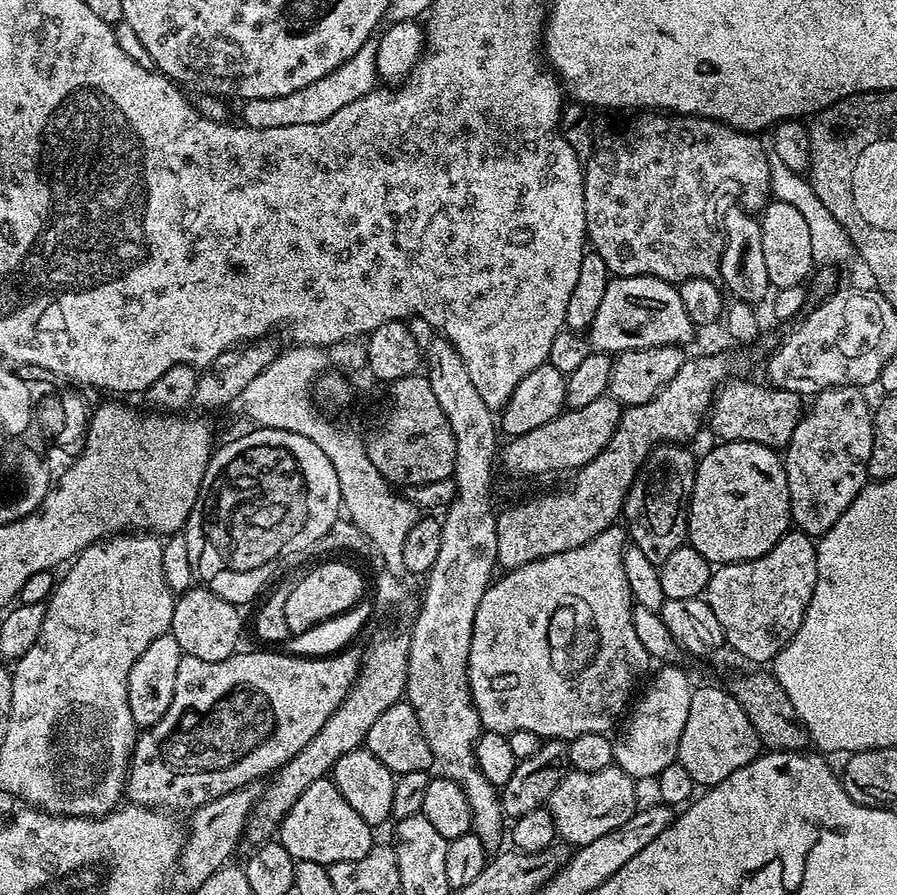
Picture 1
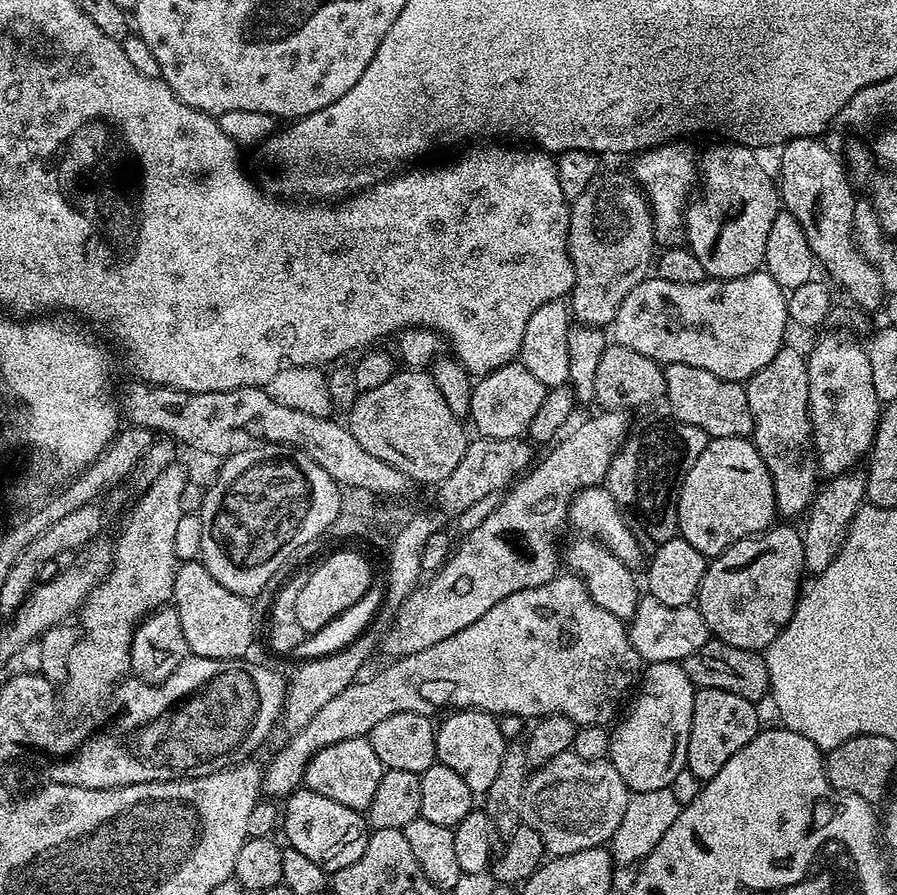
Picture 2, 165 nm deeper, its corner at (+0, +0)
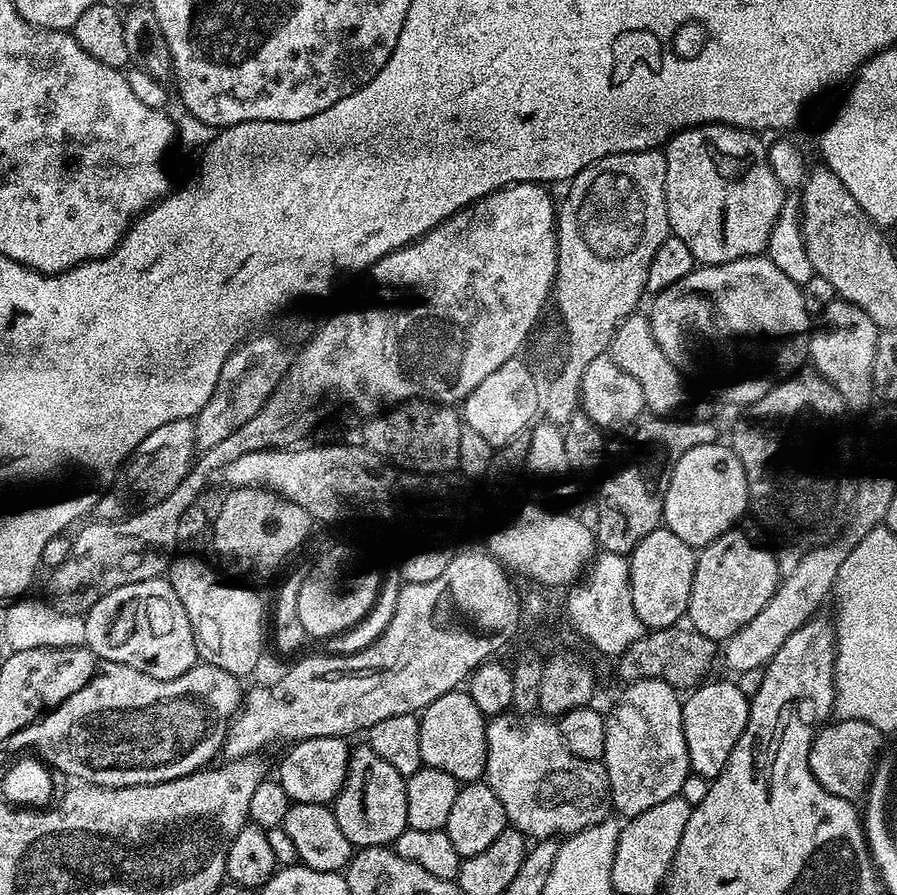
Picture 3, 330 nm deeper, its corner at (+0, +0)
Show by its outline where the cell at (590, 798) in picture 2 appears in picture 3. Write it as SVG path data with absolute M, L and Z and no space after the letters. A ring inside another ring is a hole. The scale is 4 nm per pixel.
M505 714L491 717L487 725L488 757L483 779L490 790L498 794L498 802L502 802L502 810L506 810L506 818L511 827L533 841L550 840L567 838L609 819L613 811L612 795L608 793L608 775L603 763L599 760L583 760L570 754L570 750L566 750L566 742L562 742L559 727L551 719L540 714L528 719L516 714Z

